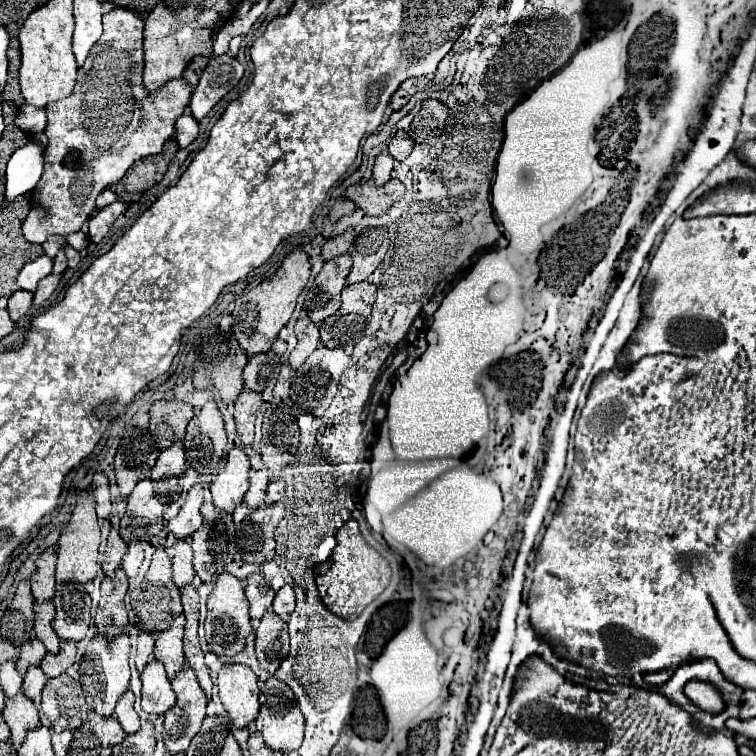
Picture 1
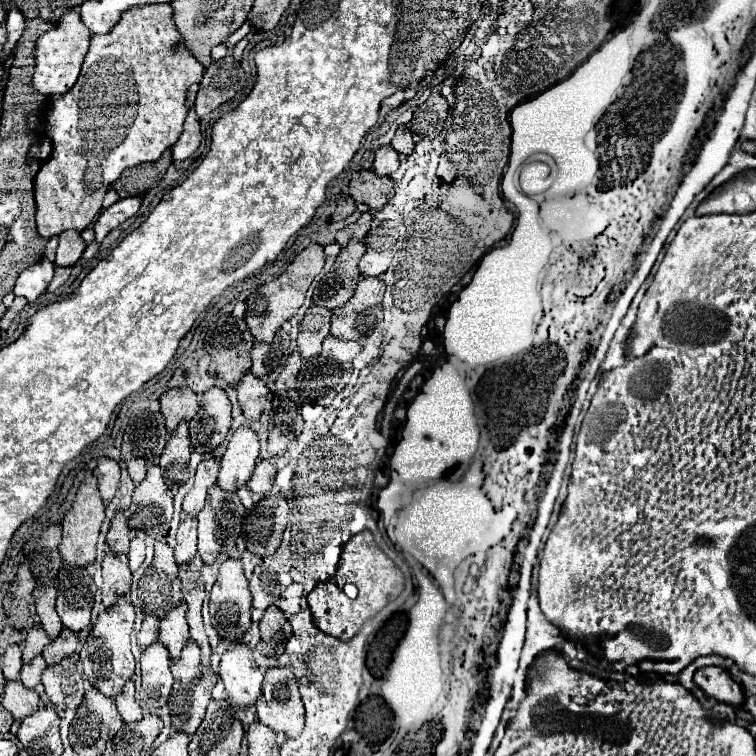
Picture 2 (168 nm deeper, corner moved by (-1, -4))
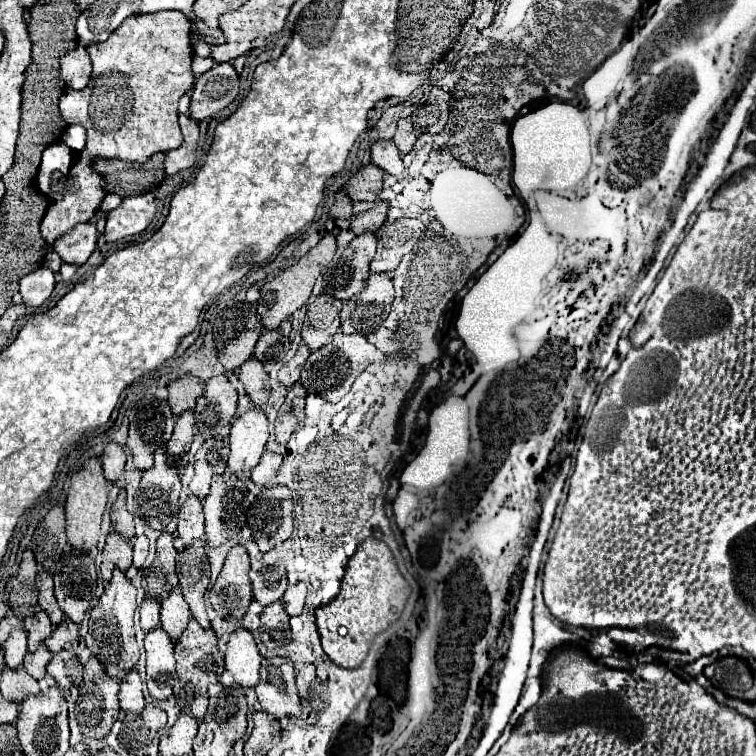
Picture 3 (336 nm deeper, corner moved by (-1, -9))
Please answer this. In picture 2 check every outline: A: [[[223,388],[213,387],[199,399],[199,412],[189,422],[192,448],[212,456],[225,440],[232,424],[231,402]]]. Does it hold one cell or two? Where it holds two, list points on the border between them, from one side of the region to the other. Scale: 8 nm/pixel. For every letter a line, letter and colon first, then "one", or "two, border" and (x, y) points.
A: one

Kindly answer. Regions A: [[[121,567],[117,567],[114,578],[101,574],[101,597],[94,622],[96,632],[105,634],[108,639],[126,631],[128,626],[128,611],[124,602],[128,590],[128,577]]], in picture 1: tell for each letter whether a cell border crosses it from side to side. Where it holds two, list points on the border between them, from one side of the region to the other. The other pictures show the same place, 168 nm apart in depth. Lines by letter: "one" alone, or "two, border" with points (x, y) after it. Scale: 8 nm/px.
A: one

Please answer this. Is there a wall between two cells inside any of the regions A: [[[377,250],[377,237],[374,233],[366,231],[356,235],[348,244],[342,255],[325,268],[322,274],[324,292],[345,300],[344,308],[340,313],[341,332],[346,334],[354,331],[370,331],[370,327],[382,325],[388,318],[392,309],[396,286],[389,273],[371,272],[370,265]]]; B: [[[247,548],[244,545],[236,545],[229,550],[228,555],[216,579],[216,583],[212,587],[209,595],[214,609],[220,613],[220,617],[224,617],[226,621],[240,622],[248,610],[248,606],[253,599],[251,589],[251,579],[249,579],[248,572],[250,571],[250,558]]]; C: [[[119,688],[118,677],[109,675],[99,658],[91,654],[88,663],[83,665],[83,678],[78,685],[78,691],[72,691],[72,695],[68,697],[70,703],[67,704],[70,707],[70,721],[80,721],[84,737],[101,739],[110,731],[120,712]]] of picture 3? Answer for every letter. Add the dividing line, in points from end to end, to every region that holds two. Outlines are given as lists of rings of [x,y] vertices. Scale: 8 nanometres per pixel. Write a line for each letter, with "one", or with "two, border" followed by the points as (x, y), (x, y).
A: two, border (370, 271), (363, 288), (345, 300)
B: one
C: one

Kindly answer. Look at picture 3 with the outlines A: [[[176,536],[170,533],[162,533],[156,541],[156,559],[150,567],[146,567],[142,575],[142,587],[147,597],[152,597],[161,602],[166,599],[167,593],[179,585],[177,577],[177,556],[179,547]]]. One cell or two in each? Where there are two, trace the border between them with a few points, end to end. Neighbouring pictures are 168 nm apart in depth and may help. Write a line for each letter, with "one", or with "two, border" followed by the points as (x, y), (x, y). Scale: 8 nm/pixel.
A: one

